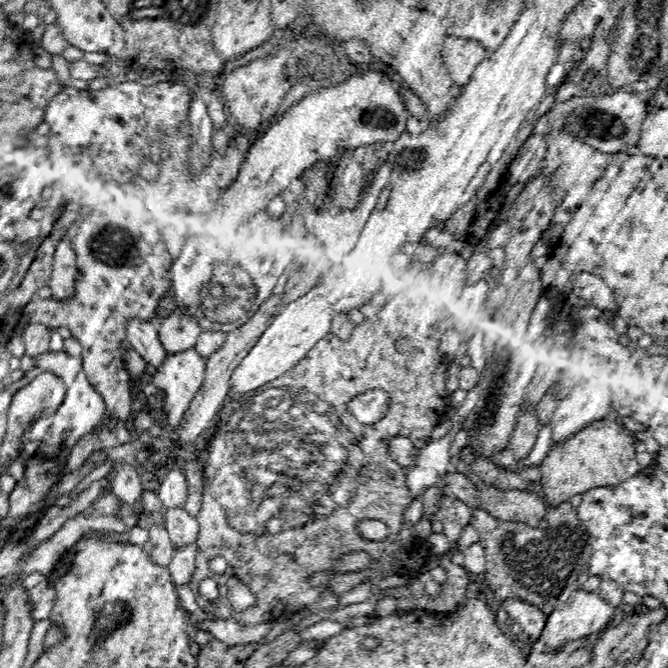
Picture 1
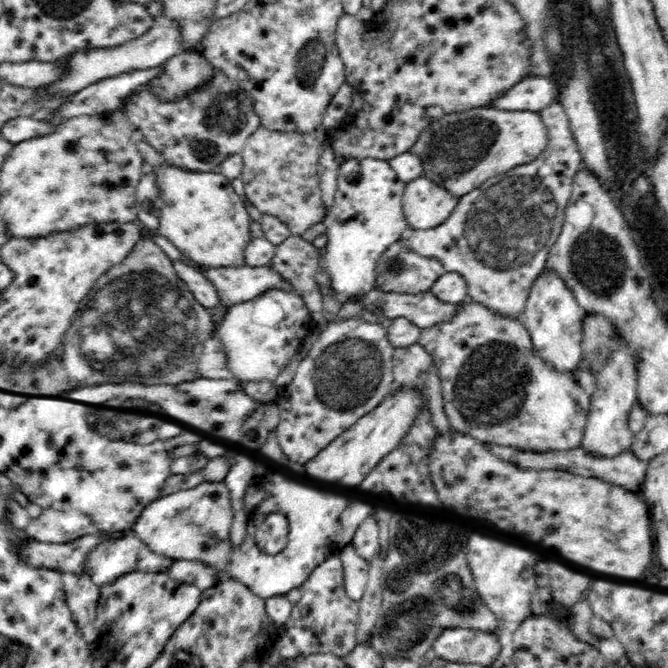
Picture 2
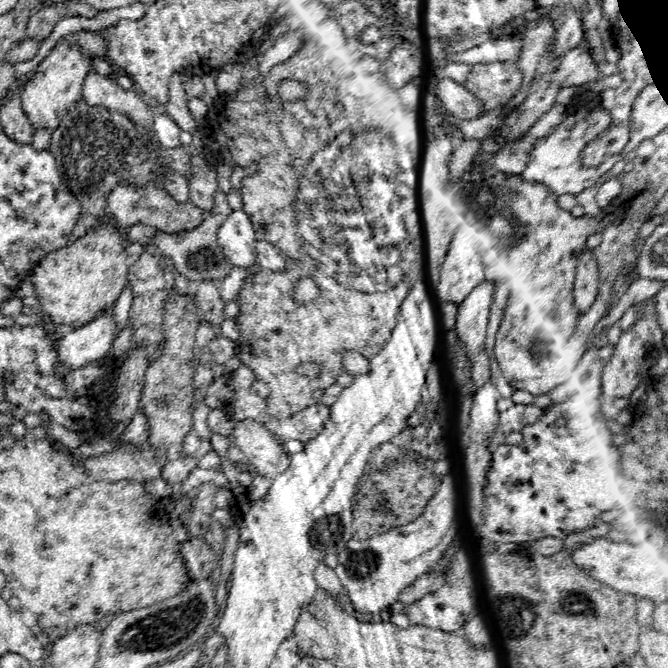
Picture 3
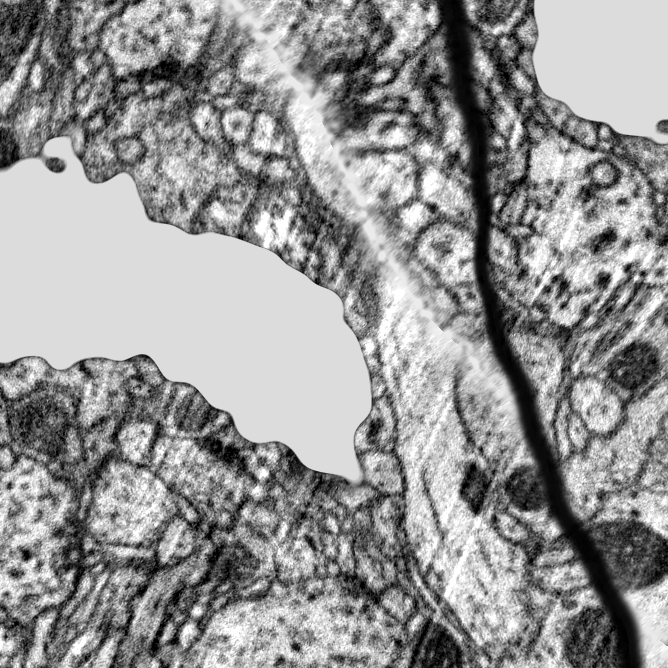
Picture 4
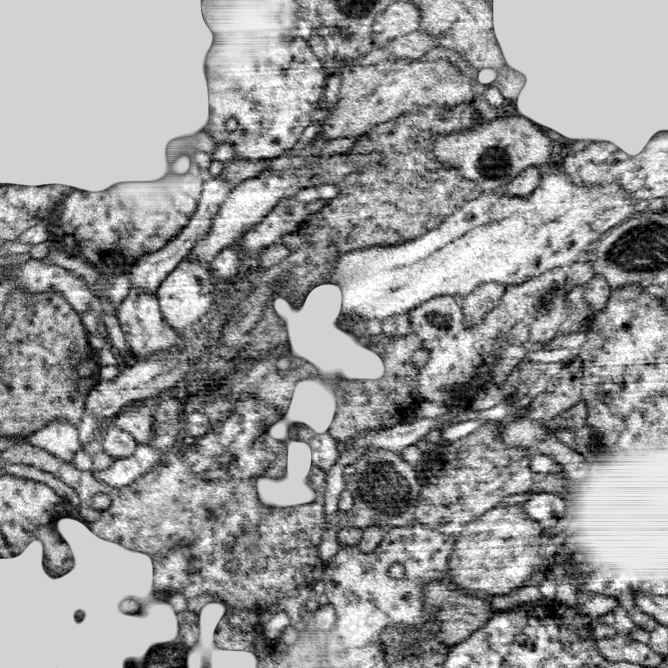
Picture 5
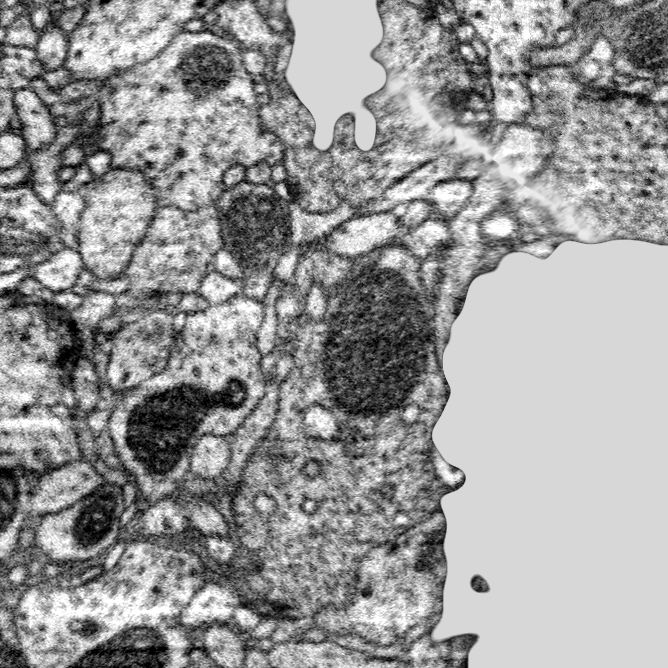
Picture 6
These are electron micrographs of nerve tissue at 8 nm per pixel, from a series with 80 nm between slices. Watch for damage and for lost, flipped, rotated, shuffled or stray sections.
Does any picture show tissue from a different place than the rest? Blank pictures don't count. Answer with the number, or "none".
2

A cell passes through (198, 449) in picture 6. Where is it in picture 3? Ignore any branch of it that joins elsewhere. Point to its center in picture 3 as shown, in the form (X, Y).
(260, 448)

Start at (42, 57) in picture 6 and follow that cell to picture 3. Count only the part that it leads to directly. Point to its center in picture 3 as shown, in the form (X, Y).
(15, 124)

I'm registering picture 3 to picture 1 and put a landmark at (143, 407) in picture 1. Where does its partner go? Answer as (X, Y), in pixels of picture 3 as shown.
(482, 193)

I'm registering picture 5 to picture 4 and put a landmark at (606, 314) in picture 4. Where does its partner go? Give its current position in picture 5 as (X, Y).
(314, 36)

